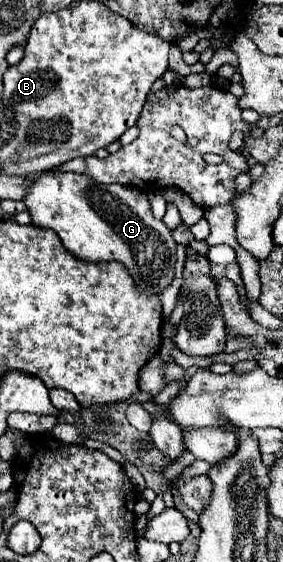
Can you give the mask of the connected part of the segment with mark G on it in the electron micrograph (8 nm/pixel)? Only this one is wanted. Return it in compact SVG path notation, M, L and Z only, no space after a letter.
M51 170L41 172L35 176L35 184L31 184L25 200L29 208L29 214L33 218L35 226L51 228L61 238L63 246L79 260L85 262L121 262L131 278L135 280L135 286L139 290L145 290L147 294L161 294L175 276L175 240L171 236L171 230L161 222L155 220L151 214L149 200L145 192L135 190L131 186L123 184L103 184L99 186L93 178L83 174L51 174Z

